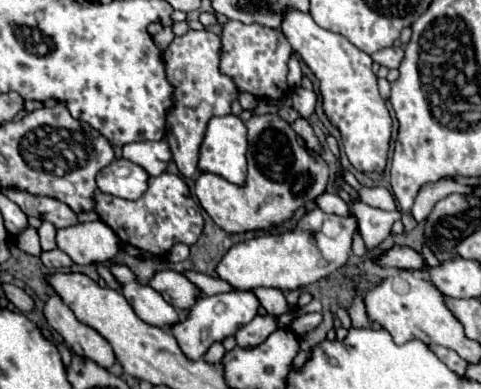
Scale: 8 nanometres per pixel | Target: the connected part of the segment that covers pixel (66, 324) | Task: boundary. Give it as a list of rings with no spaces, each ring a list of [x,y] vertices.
[[[52,294],[46,300],[42,312],[50,328],[54,328],[64,338],[74,354],[90,358],[102,368],[110,368],[114,364],[114,352],[108,340],[102,338],[94,328],[80,322],[58,294]]]

